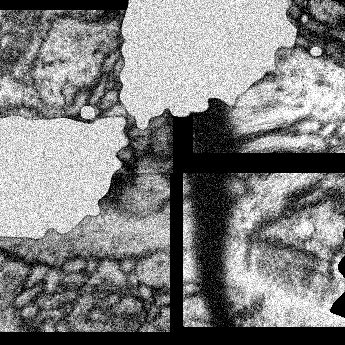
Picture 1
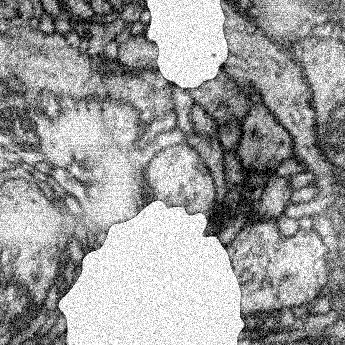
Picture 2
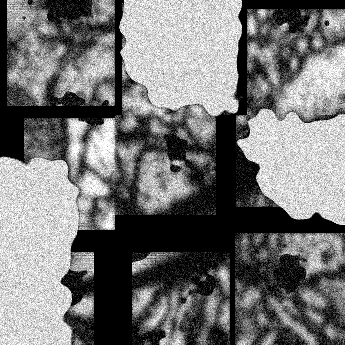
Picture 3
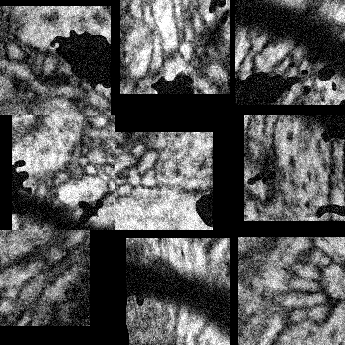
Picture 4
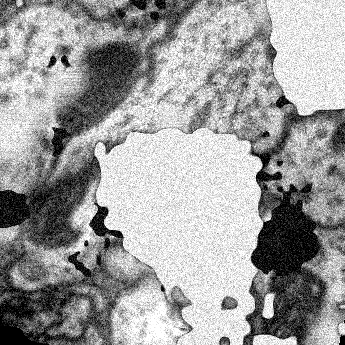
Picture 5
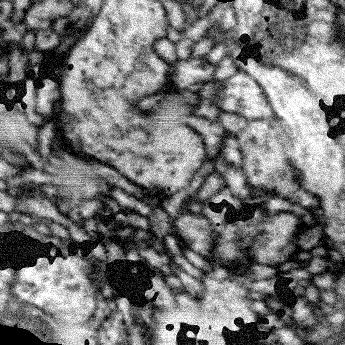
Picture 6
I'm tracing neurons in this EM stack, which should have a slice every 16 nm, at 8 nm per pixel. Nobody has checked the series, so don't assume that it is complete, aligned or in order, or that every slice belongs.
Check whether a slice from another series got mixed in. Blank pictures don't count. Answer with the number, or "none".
5

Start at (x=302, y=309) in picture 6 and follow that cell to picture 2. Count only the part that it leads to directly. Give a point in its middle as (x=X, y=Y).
(x=72, y=1)

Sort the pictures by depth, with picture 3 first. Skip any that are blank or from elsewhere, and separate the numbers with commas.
3, 6, 2, 4, 1

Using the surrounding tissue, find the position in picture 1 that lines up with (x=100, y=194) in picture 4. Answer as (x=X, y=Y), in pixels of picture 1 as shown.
(x=147, y=258)

